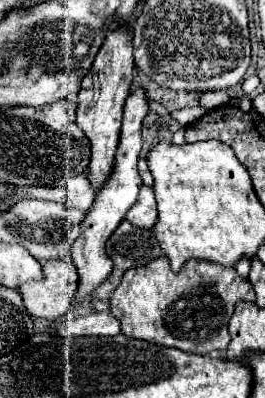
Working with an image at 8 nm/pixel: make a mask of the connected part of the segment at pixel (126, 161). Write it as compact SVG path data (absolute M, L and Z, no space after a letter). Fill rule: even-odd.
M139 85L137 89L131 91L131 95L127 97L125 103L125 113L123 113L123 127L121 127L121 139L119 139L119 149L117 149L117 157L115 157L115 169L109 177L109 181L101 187L101 191L95 197L95 203L91 207L91 211L85 217L85 223L81 225L81 235L73 245L73 259L79 271L79 289L77 289L77 299L83 301L87 297L91 297L95 293L95 289L105 283L105 279L109 279L111 271L113 271L113 261L107 255L105 243L111 237L111 233L117 229L117 225L125 219L125 213L129 211L129 207L135 203L137 193L143 185L139 173L137 173L137 159L139 159L139 151L141 151L141 121L149 111L149 101L147 101L147 91L145 85Z

